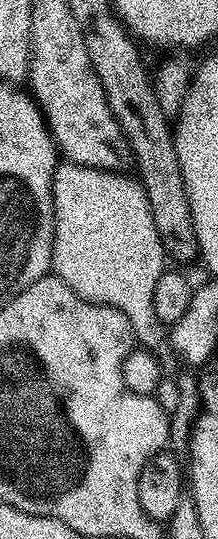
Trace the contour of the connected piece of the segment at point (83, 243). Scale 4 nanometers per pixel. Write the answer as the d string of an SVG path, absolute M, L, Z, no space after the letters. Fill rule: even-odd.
M69 162L59 163L56 172L60 177L60 195L57 197L57 207L54 209L54 245L52 246L52 258L50 259L53 275L60 277L68 286L72 286L72 290L76 290L76 294L80 294L80 298L84 298L93 304L107 304L123 312L128 318L128 322L132 322L135 341L141 342L147 349L157 349L159 347L158 328L150 325L156 316L156 310L150 304L150 284L130 284L130 268L134 268L134 280L154 280L154 276L160 278L161 274L158 271L158 260L165 264L168 260L166 253L158 256L159 244L142 244L142 196L146 193L142 188L142 181L126 172L109 172L108 170L89 168L88 166L80 166ZM130 288L142 288L142 292L138 292L138 296L130 296Z

